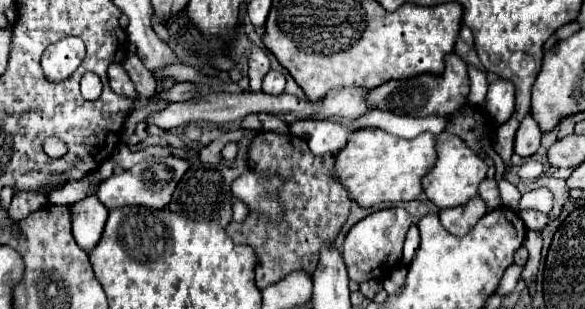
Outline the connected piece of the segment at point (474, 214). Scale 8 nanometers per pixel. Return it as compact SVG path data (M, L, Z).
M476 196L472 198L468 204L462 204L458 208L446 208L446 210L440 210L440 220L442 220L442 226L456 234L456 236L462 236L466 232L472 230L472 226L488 212L486 208L486 202Z

